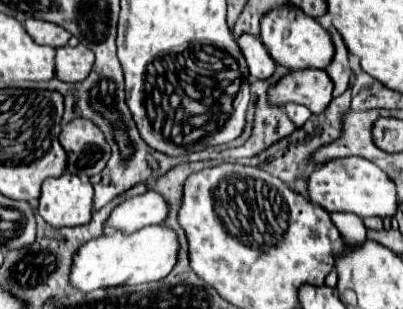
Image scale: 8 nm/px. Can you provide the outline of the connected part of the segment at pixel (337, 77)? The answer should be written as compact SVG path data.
M329 28L329 34L331 34L331 40L335 44L335 56L333 56L331 64L325 70L327 70L329 78L335 84L333 96L337 98L337 96L341 96L349 88L353 72L351 72L351 66L349 66L349 60L347 60L347 48L345 48L345 42L343 42L341 34L335 28Z

